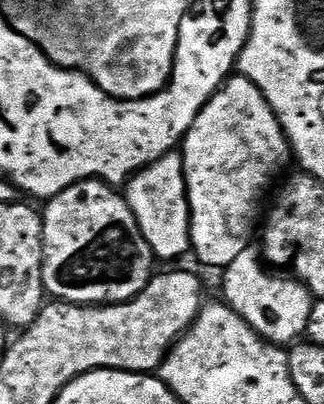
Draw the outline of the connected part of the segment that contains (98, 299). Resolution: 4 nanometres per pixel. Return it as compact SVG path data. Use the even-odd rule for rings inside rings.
M83 179L47 200L42 207L42 281L53 300L65 303L99 305L125 303L146 289L154 274L154 256L127 198L115 186L101 179Z

